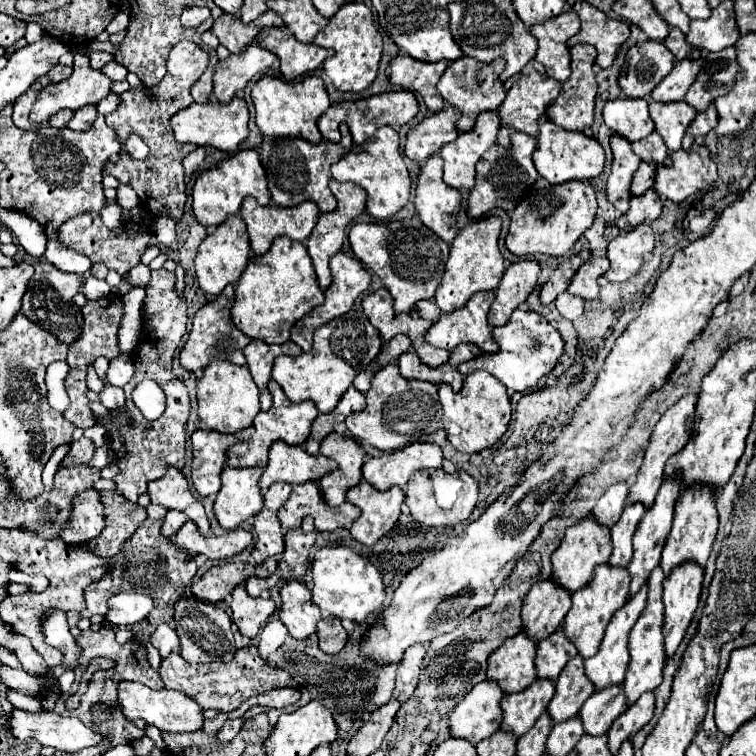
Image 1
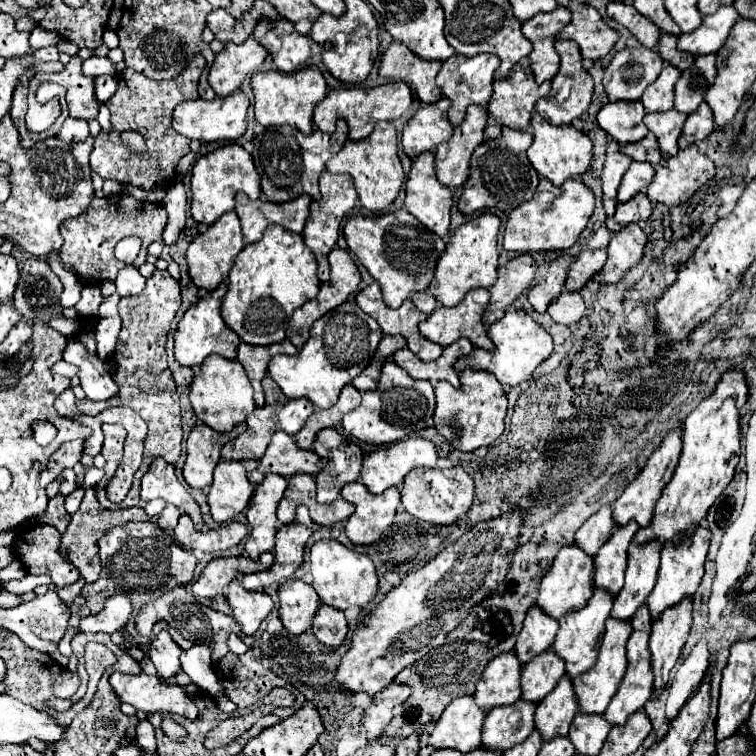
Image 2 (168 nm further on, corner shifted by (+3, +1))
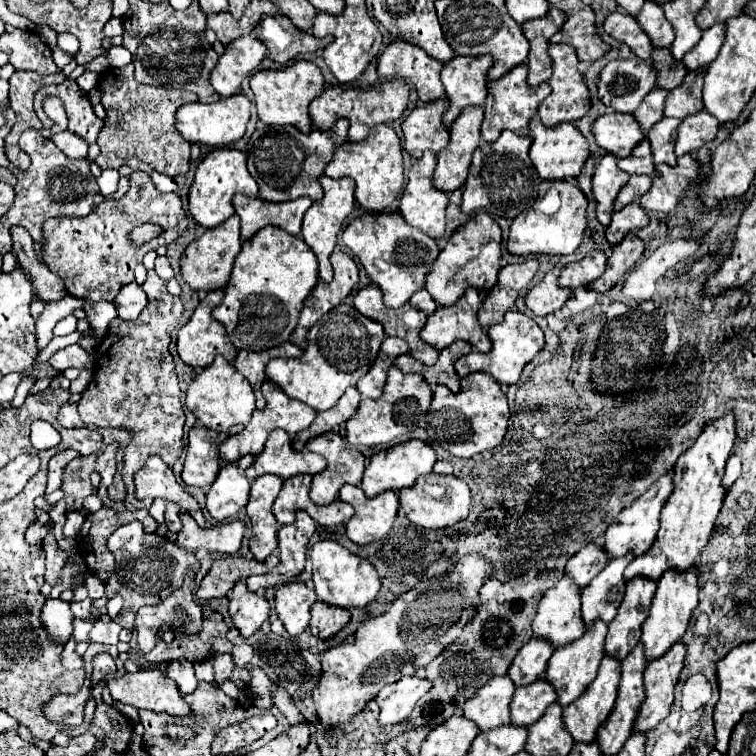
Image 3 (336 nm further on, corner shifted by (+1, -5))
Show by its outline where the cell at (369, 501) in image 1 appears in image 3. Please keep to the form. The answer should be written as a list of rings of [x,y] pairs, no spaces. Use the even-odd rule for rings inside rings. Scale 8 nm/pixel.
[[[345,485],[341,487],[339,497],[355,509],[355,515],[347,523],[347,537],[355,545],[369,545],[391,531],[399,511],[397,493],[383,491],[381,495],[369,499],[363,495],[361,487]]]

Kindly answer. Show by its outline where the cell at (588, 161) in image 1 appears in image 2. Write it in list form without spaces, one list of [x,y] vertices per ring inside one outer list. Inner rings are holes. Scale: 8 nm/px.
[[[533,113],[531,117],[531,133],[533,133],[533,143],[527,149],[527,157],[531,165],[537,169],[541,177],[547,177],[553,185],[563,185],[567,179],[575,179],[583,175],[593,159],[593,143],[591,139],[579,131],[573,125],[551,125],[547,123],[541,115]]]

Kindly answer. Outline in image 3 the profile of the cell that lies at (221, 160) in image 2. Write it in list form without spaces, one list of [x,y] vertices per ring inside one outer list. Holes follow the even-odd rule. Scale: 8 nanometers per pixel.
[[[211,149],[195,171],[195,179],[189,189],[189,213],[201,227],[213,229],[235,213],[231,205],[231,199],[235,193],[243,193],[247,197],[259,195],[259,187],[247,171],[245,153],[237,149]]]

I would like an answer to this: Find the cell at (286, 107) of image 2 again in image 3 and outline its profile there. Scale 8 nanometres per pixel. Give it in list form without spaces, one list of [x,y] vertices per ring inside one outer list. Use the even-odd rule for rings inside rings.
[[[297,61],[287,69],[257,71],[251,77],[251,91],[255,93],[255,105],[259,121],[265,125],[295,125],[299,131],[309,133],[313,129],[309,117],[309,103],[325,89],[323,75],[315,63]]]

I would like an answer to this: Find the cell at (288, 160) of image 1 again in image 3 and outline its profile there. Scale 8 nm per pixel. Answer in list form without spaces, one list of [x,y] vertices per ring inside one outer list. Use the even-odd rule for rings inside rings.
[[[339,119],[329,131],[313,129],[311,133],[301,133],[293,125],[257,125],[247,143],[247,167],[253,179],[259,185],[259,197],[273,203],[293,201],[297,197],[311,197],[319,201],[323,197],[323,189],[319,185],[319,177],[325,165],[333,159],[335,149],[347,141],[349,121]]]

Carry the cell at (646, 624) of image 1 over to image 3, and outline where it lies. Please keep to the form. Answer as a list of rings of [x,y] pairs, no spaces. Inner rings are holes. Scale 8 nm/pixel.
[[[641,643],[621,661],[621,683],[615,707],[609,719],[597,731],[597,743],[601,739],[601,749],[605,755],[617,753],[625,739],[633,733],[633,719],[637,719],[637,707],[645,699],[645,687],[641,675],[645,671],[645,649]]]

